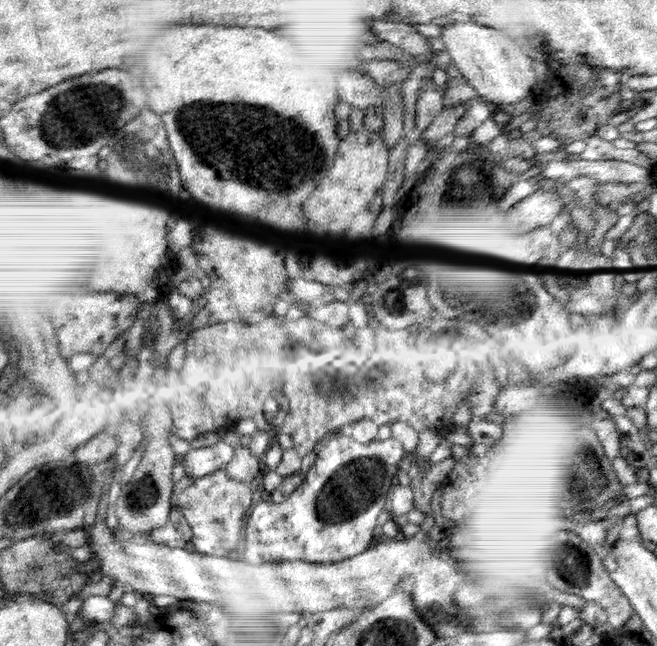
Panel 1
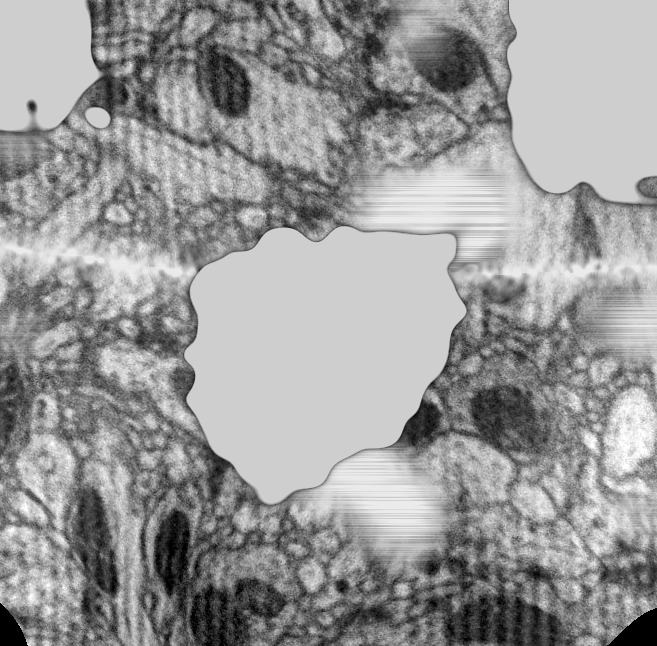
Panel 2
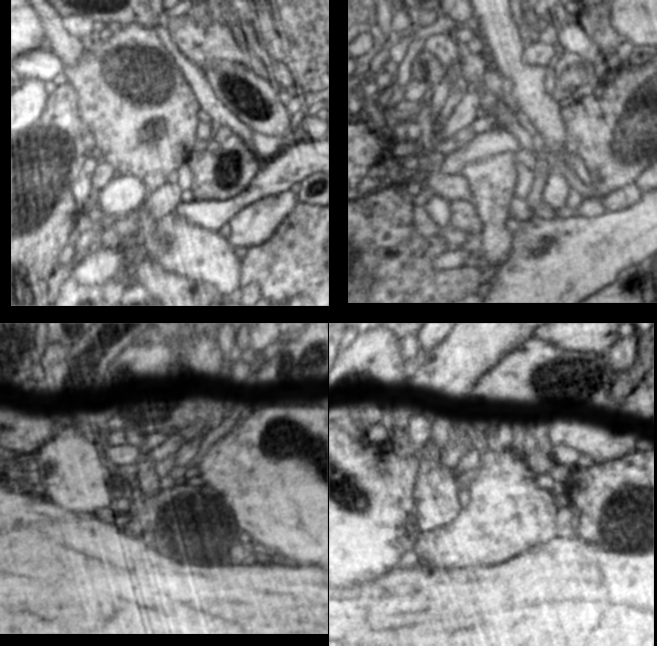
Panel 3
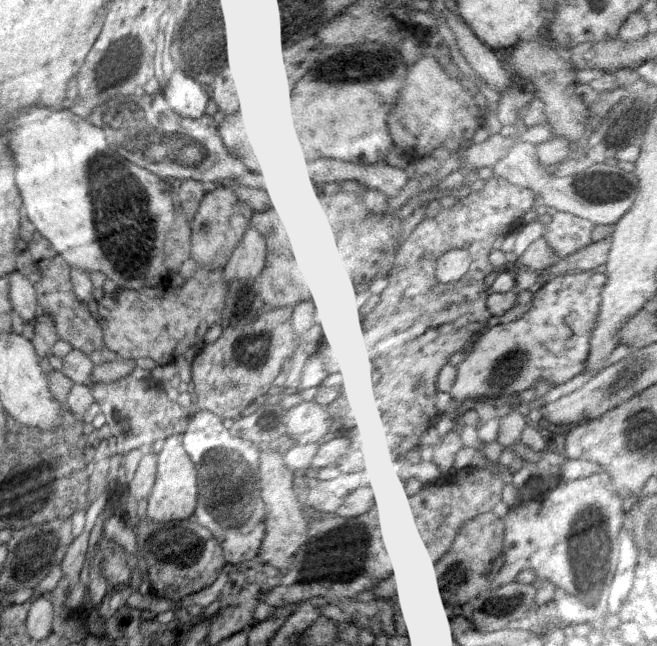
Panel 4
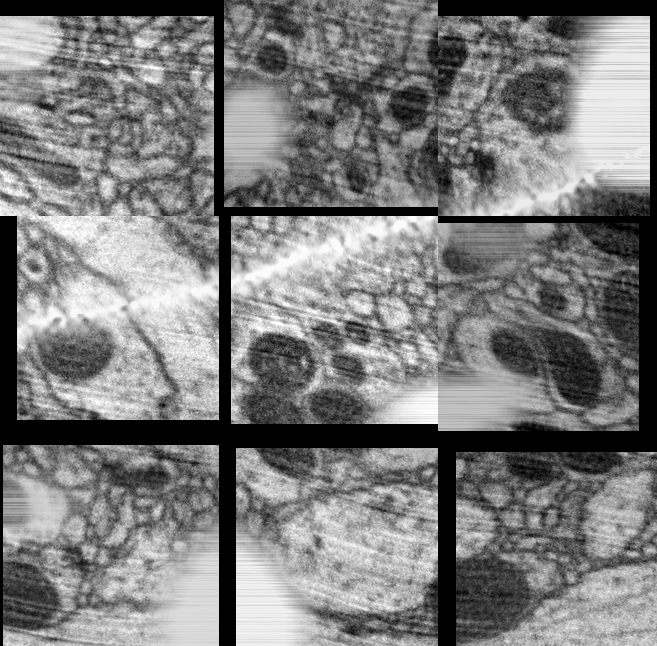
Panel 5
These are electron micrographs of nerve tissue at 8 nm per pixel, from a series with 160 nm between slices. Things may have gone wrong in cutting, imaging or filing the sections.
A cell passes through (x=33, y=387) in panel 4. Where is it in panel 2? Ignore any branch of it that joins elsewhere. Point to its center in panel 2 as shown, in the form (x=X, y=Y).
(x=629, y=441)

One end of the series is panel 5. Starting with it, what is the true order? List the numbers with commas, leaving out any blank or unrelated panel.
5, 3, 2, 1, 4

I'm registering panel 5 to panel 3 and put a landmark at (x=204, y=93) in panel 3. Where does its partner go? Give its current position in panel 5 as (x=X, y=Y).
(x=463, y=110)

